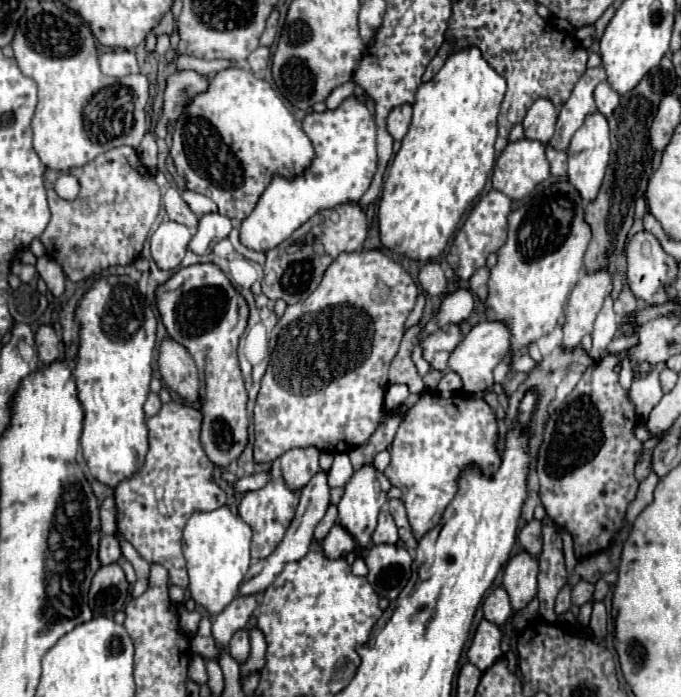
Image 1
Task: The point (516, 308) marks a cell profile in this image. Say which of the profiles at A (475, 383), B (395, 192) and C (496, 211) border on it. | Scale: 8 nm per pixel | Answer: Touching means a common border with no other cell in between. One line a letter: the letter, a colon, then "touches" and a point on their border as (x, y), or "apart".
A: touches (509, 328)
B: apart
C: touches (506, 232)

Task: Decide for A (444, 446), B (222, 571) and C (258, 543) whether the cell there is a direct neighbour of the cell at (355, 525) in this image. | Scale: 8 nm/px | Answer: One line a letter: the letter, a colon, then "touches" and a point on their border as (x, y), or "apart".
A: touches (388, 478)
B: apart
C: apart

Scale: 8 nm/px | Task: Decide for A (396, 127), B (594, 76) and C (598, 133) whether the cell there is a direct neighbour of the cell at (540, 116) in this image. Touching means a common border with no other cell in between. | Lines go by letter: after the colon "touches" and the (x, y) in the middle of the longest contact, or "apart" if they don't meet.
A: apart
B: touches (554, 128)
C: apart

